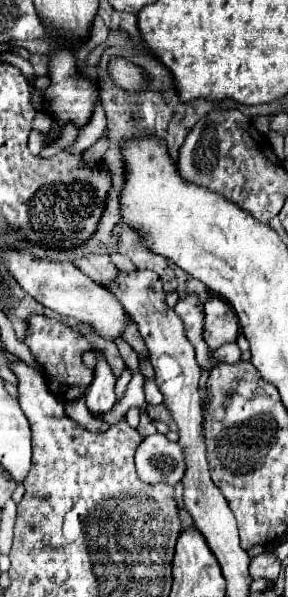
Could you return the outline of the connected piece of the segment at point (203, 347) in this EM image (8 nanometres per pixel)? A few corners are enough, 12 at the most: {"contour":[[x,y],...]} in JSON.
{"contour":[[185,294],[173,310],[201,368],[211,364],[199,296]]}

